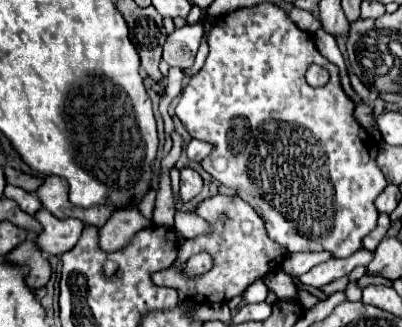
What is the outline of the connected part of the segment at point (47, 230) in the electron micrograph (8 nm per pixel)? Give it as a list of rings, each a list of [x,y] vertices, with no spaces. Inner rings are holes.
[[[46,208],[36,214],[36,220],[42,224],[42,234],[36,238],[36,244],[46,254],[60,256],[72,250],[84,230],[84,222],[78,218],[54,218]]]

